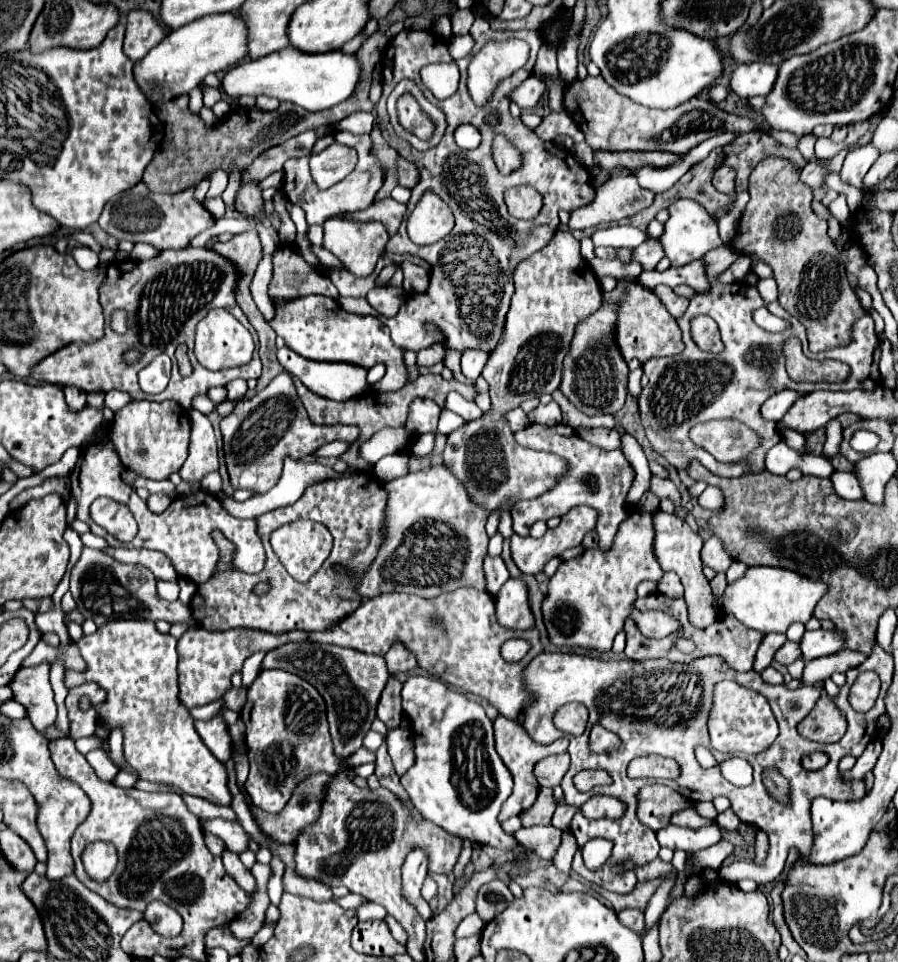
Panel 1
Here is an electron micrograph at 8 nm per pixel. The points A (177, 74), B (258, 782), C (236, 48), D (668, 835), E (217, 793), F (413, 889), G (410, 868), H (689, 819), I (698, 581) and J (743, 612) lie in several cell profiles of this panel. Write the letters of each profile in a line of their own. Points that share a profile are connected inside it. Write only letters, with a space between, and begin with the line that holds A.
A C
B
D
E
F G
H
I
J

